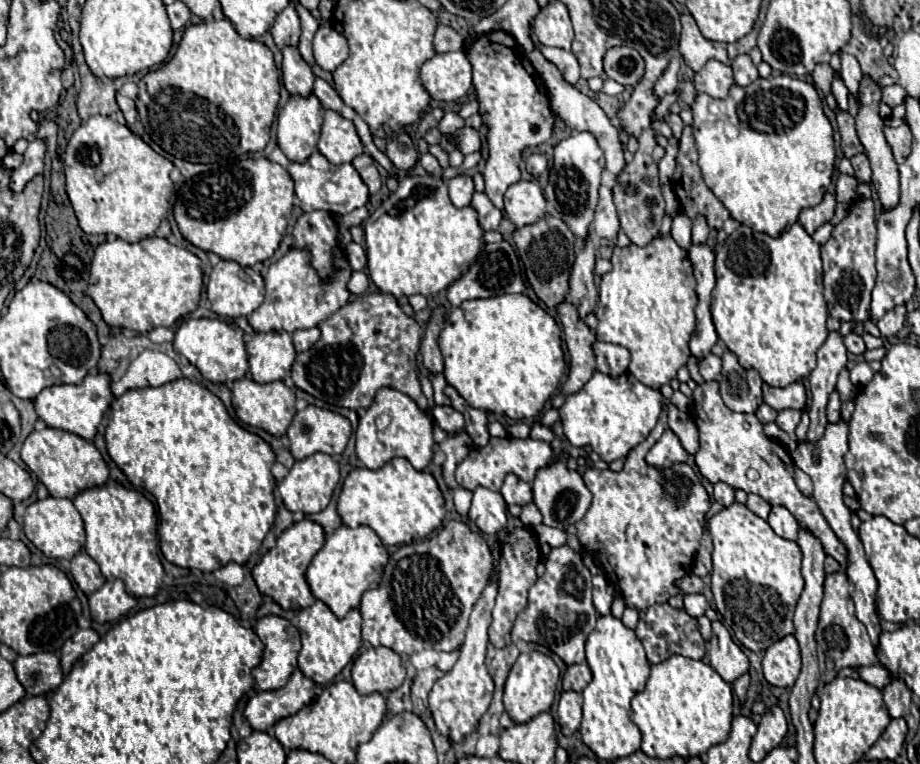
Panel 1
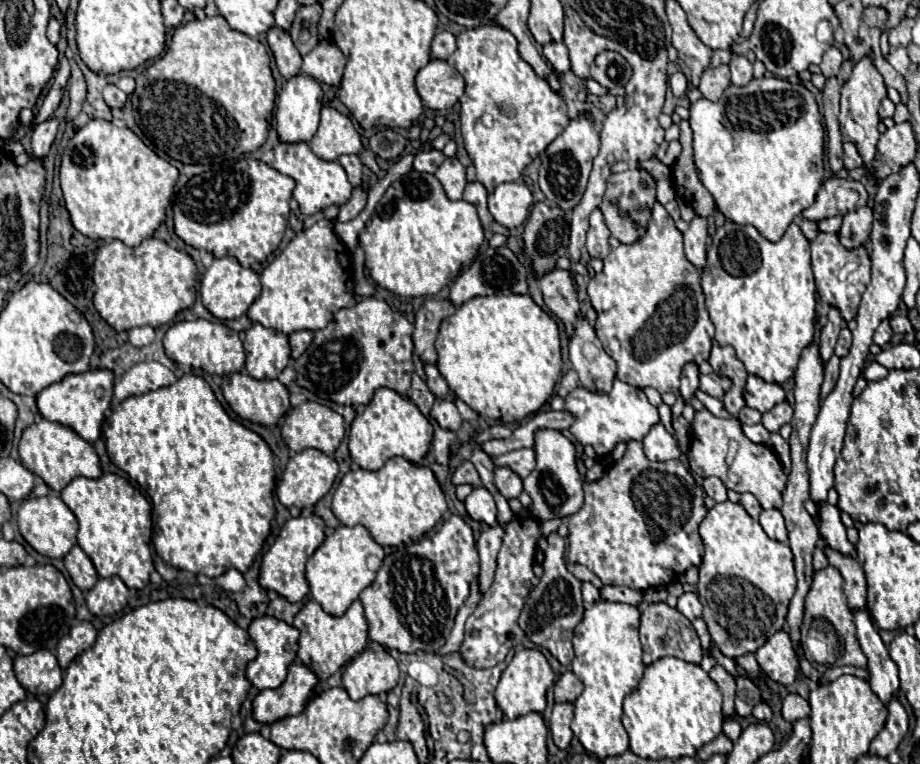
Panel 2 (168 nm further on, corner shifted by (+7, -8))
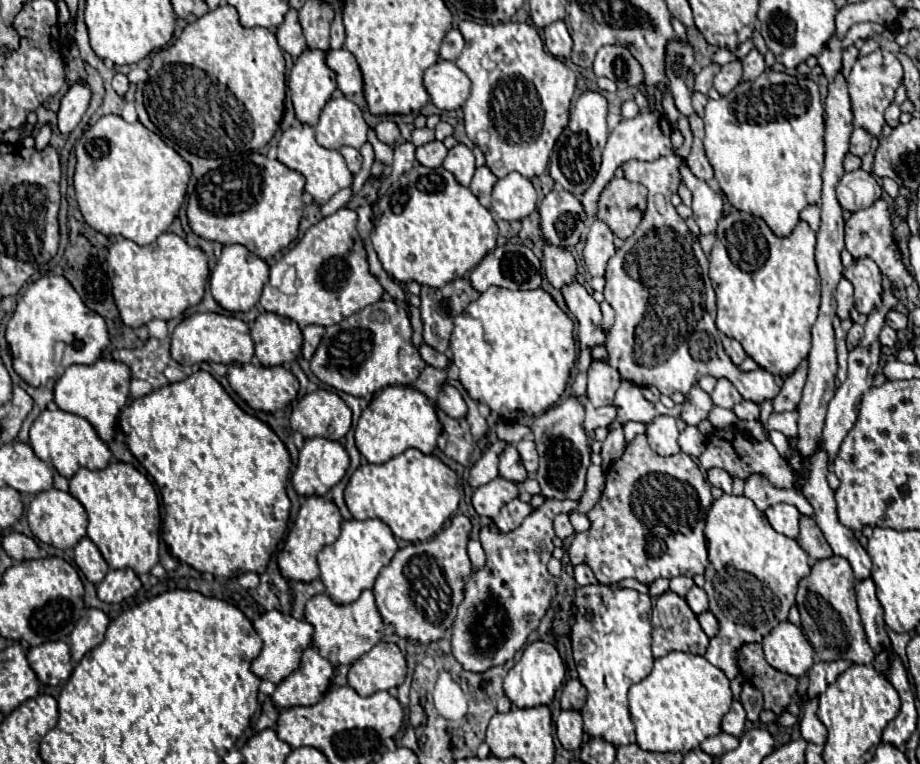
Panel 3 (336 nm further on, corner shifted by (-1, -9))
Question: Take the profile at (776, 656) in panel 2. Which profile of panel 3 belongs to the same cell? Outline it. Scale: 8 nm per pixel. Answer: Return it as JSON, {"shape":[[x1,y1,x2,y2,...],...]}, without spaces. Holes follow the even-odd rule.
{"shape":[[781,621,763,637,761,645,767,663,793,677,805,675,813,665,813,647,803,629,791,621]]}

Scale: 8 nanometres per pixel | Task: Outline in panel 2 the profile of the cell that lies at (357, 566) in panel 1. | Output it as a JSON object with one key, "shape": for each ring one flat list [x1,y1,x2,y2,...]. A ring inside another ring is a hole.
{"shape":[[339,526,335,528,325,542,315,550,315,554,307,560,307,584,309,594,321,608,331,616,343,616,345,610,359,598,359,592,365,590,375,580,375,566,371,568,369,560,381,562,383,548,371,540,369,532,363,526]]}

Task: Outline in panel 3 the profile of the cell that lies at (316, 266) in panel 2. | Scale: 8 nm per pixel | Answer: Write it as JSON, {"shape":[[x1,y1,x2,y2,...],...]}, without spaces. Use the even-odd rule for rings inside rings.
{"shape":[[341,207,337,213,313,225,285,257,270,267,269,281,263,287,259,303,265,311,285,315,299,327,327,327,377,303,381,295,383,287,377,277,369,273,367,251,357,231,357,213]]}

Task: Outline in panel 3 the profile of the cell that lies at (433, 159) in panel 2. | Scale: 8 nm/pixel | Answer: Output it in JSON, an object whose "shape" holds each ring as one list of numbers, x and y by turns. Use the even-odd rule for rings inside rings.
{"shape":[[431,141,421,147,417,147,417,161,425,167,439,167,443,163,443,157,447,155,447,147,441,141]]}

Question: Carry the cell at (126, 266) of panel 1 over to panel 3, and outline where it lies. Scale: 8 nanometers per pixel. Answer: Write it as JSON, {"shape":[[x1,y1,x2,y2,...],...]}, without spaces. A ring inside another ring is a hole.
{"shape":[[163,233,151,245,137,245,131,239,119,239,109,247,107,265,115,271,113,297,121,311,121,319,129,327,141,327,151,319,179,317,187,307,203,299,209,277,207,255,199,247,189,247,175,233]]}

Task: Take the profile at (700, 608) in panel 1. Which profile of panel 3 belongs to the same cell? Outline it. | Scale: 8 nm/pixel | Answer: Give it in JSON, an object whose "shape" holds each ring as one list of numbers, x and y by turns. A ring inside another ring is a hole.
{"shape":[[693,585,693,587,689,589,689,593,685,595,685,599,687,599,689,607,691,607,697,615,703,613,703,611,707,611,707,593,705,593,701,587]]}

